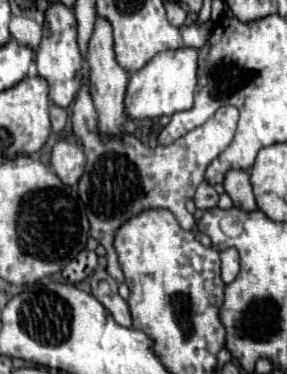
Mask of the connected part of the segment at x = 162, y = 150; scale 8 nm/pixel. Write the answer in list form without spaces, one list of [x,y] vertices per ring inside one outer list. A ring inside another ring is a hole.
[[[84,77],[82,89],[78,91],[72,109],[72,129],[82,141],[86,153],[86,171],[80,179],[78,195],[86,207],[90,235],[106,249],[106,271],[114,277],[116,283],[124,283],[124,275],[116,259],[116,251],[112,247],[114,231],[126,219],[142,213],[144,209],[170,209],[176,215],[178,223],[184,229],[192,231],[196,227],[196,219],[192,213],[188,213],[186,201],[194,197],[196,187],[204,179],[208,163],[230,145],[236,131],[236,121],[238,109],[232,105],[224,105],[204,125],[192,129],[174,143],[158,145],[156,149],[146,147],[142,141],[128,133],[122,139],[102,139],[96,129],[96,109],[90,99],[88,81]]]

